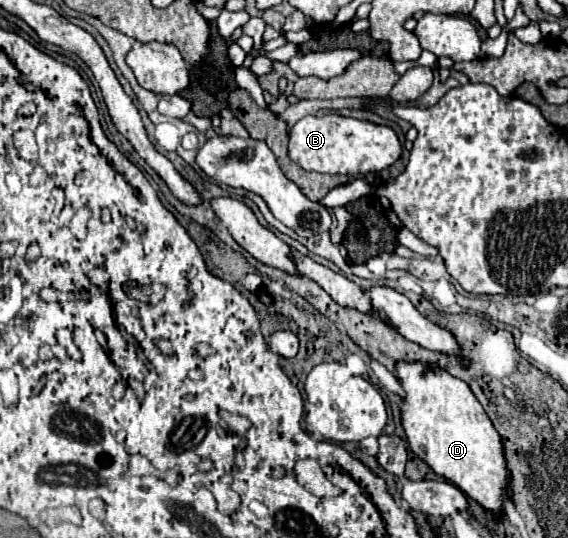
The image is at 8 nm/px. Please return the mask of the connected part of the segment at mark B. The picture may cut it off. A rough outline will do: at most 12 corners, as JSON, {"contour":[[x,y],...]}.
{"contour":[[304,116],[288,156],[304,170],[364,174],[392,166],[392,128]]}

